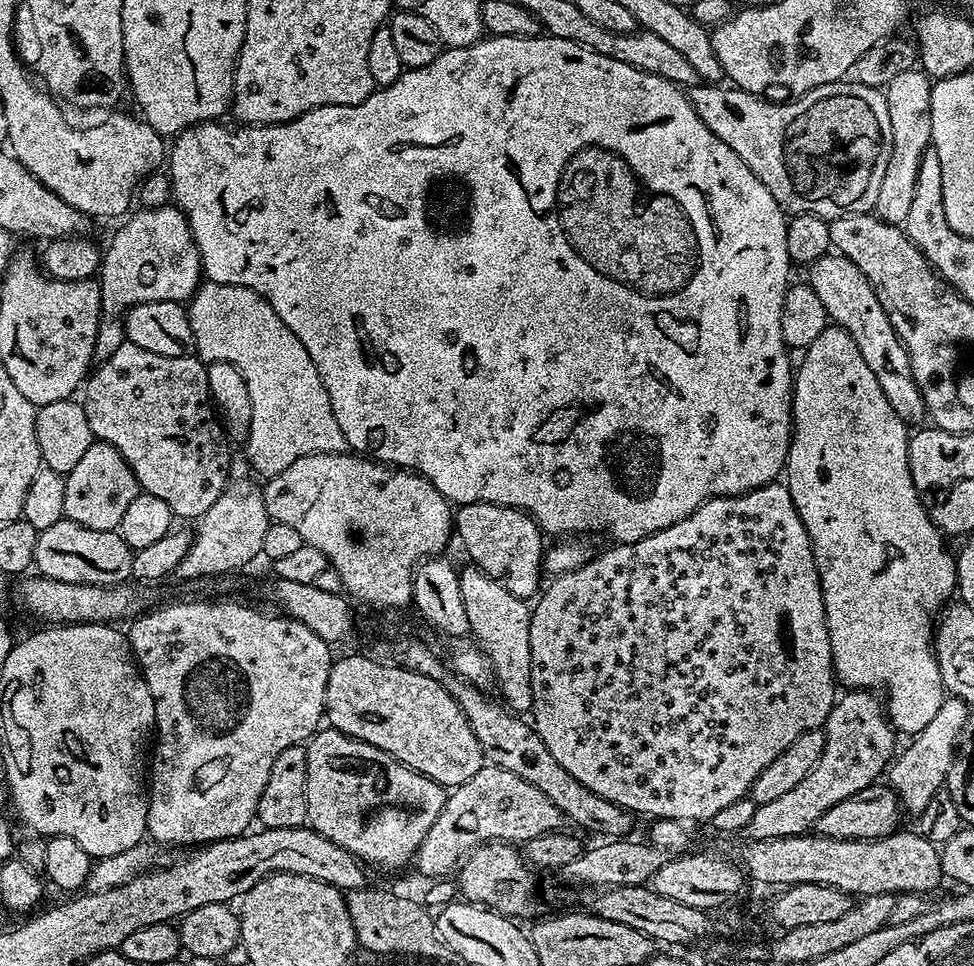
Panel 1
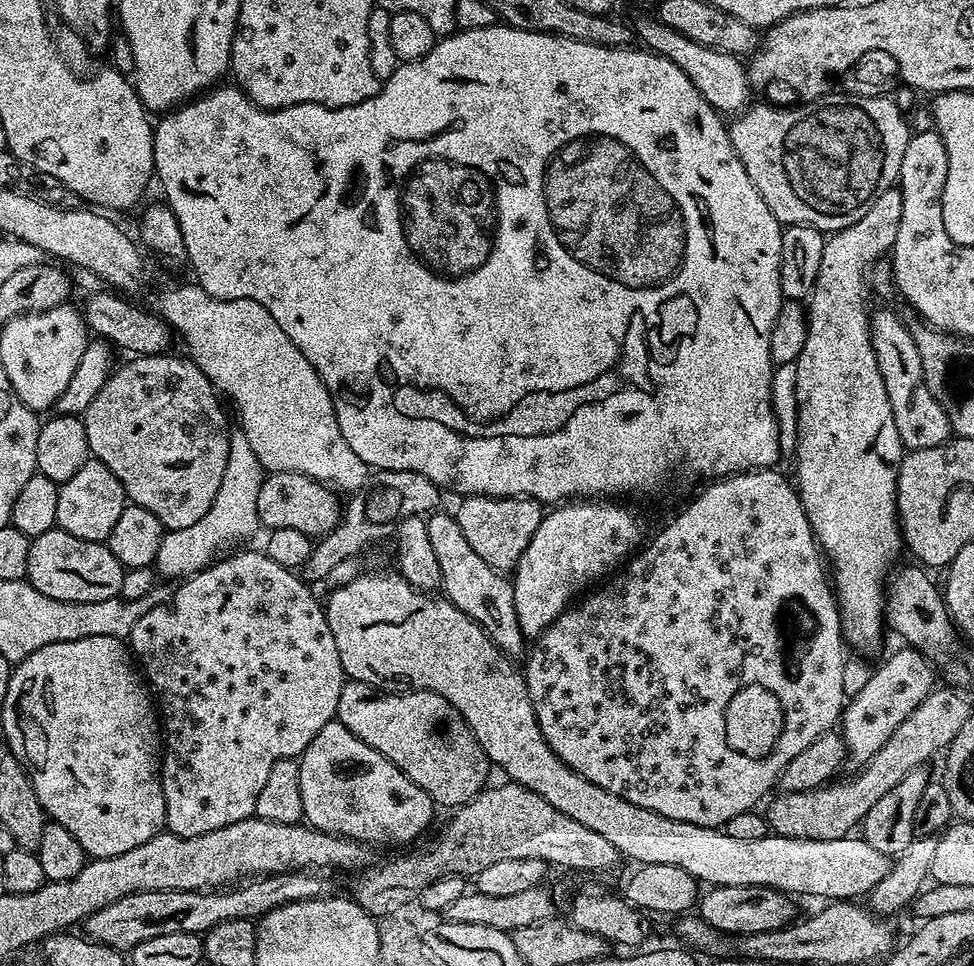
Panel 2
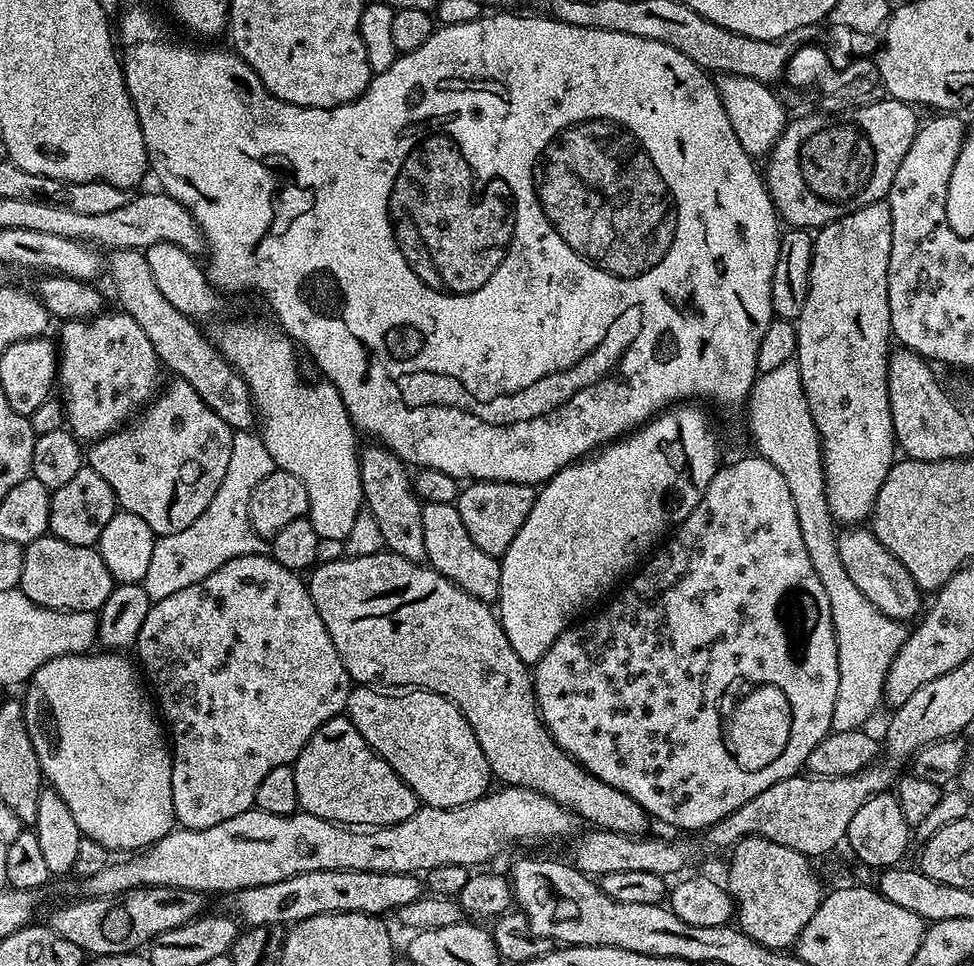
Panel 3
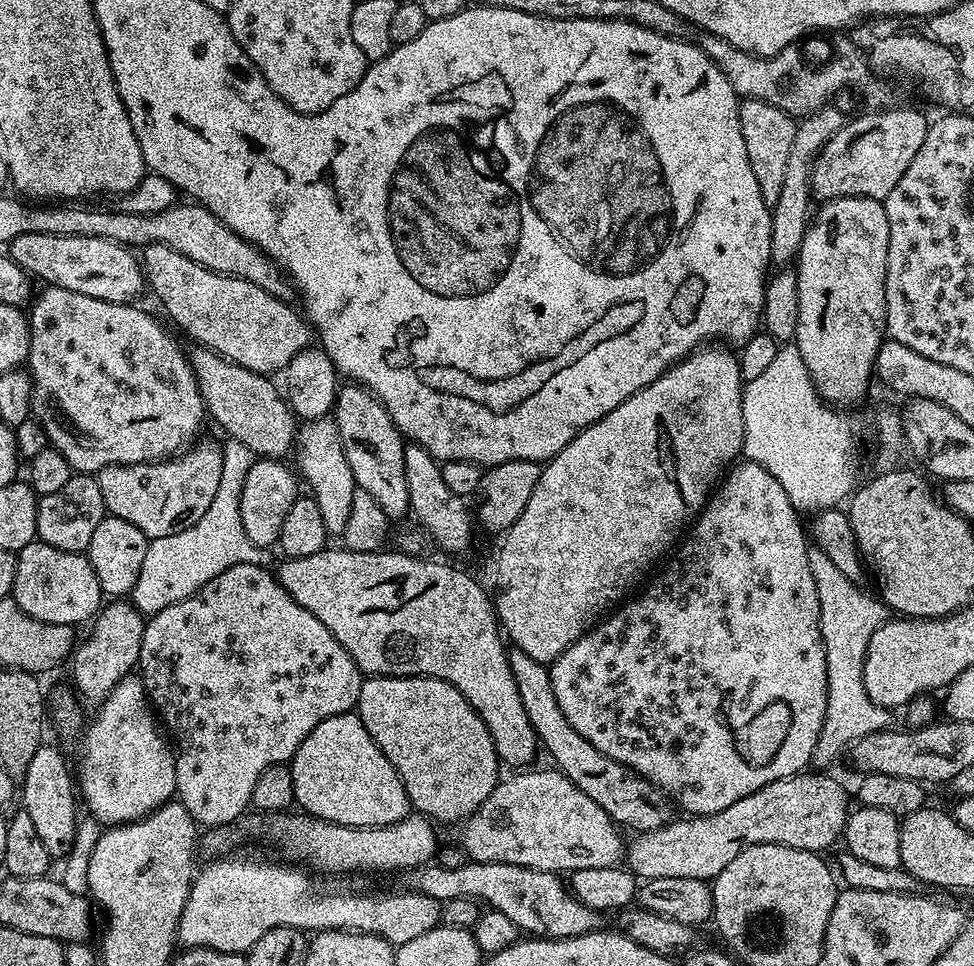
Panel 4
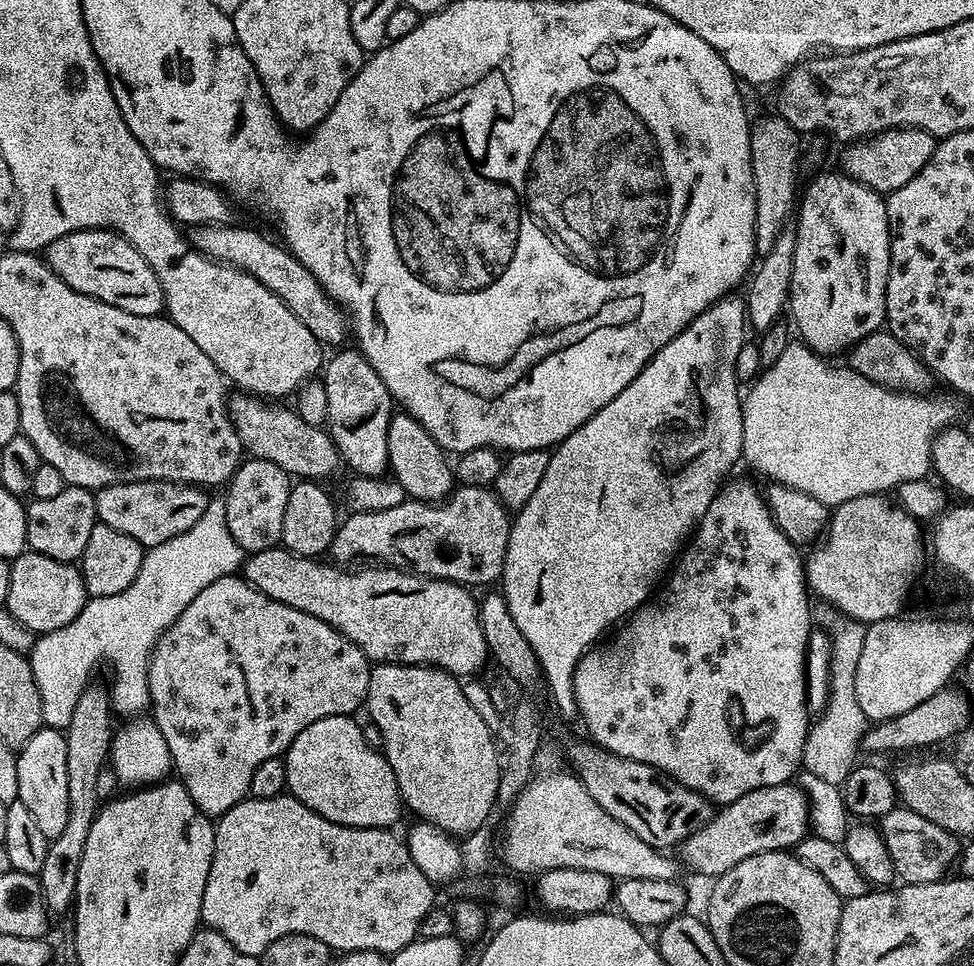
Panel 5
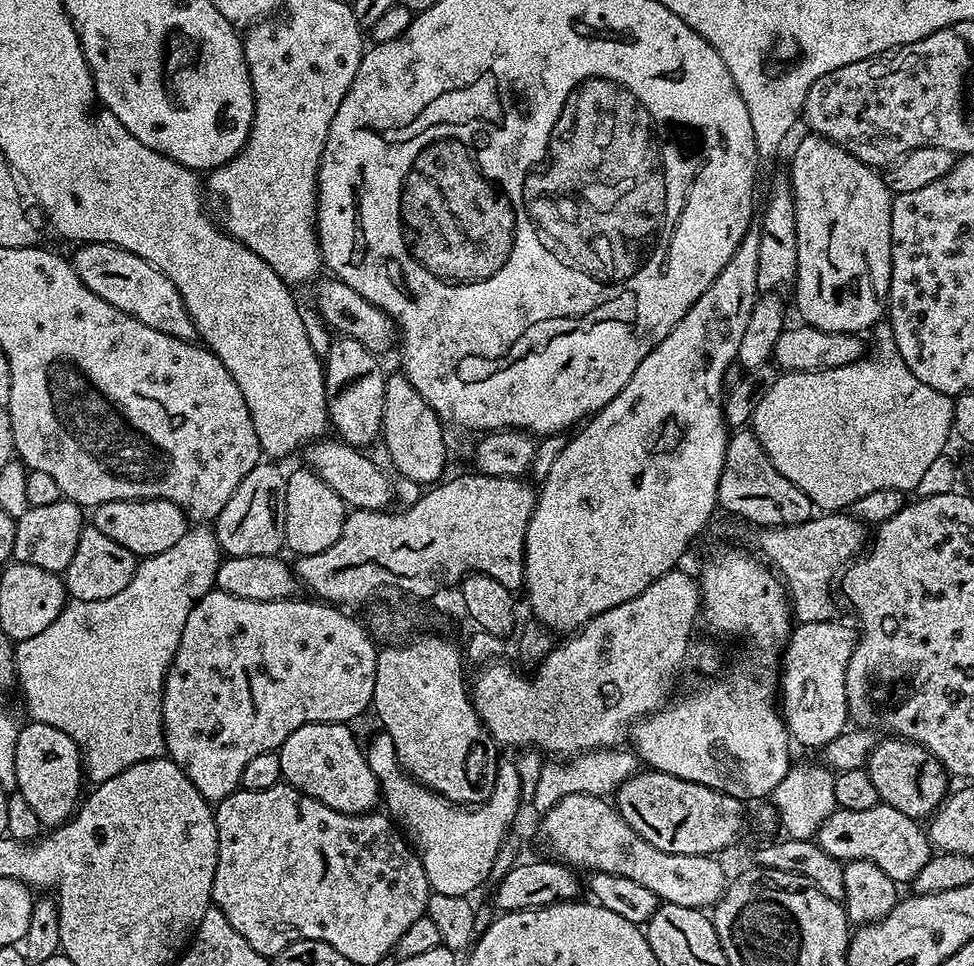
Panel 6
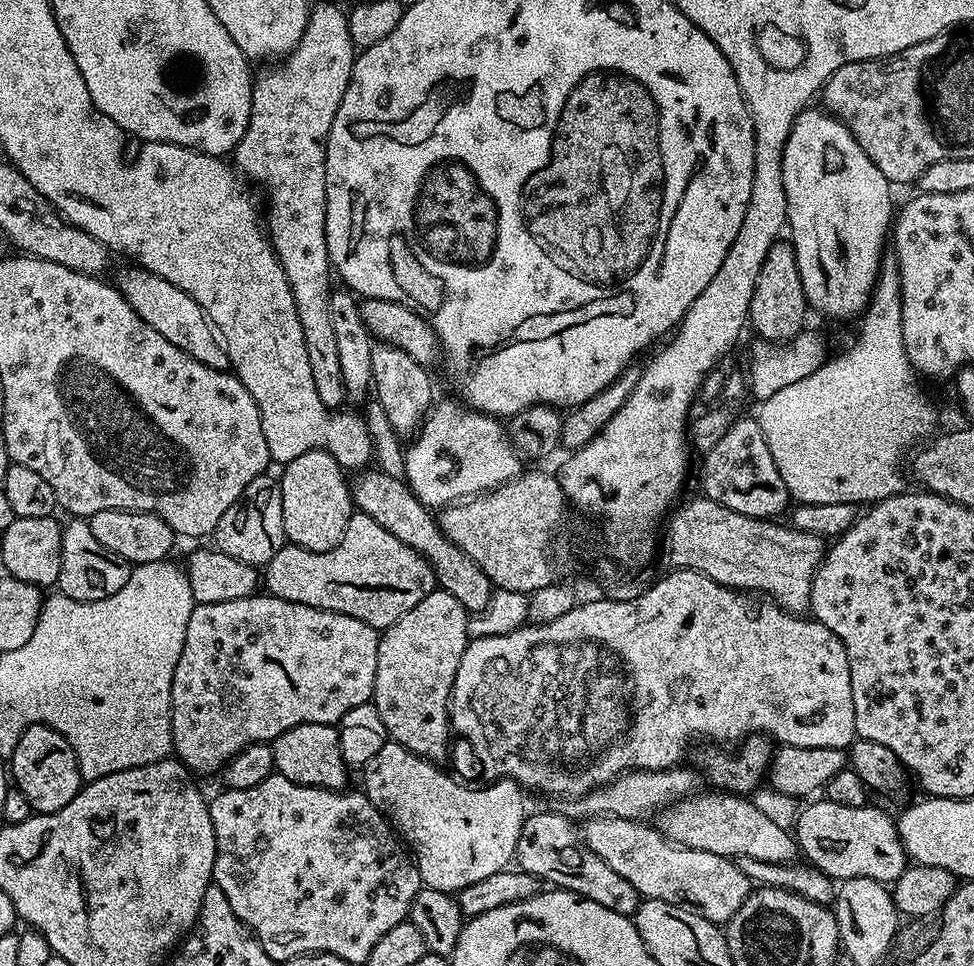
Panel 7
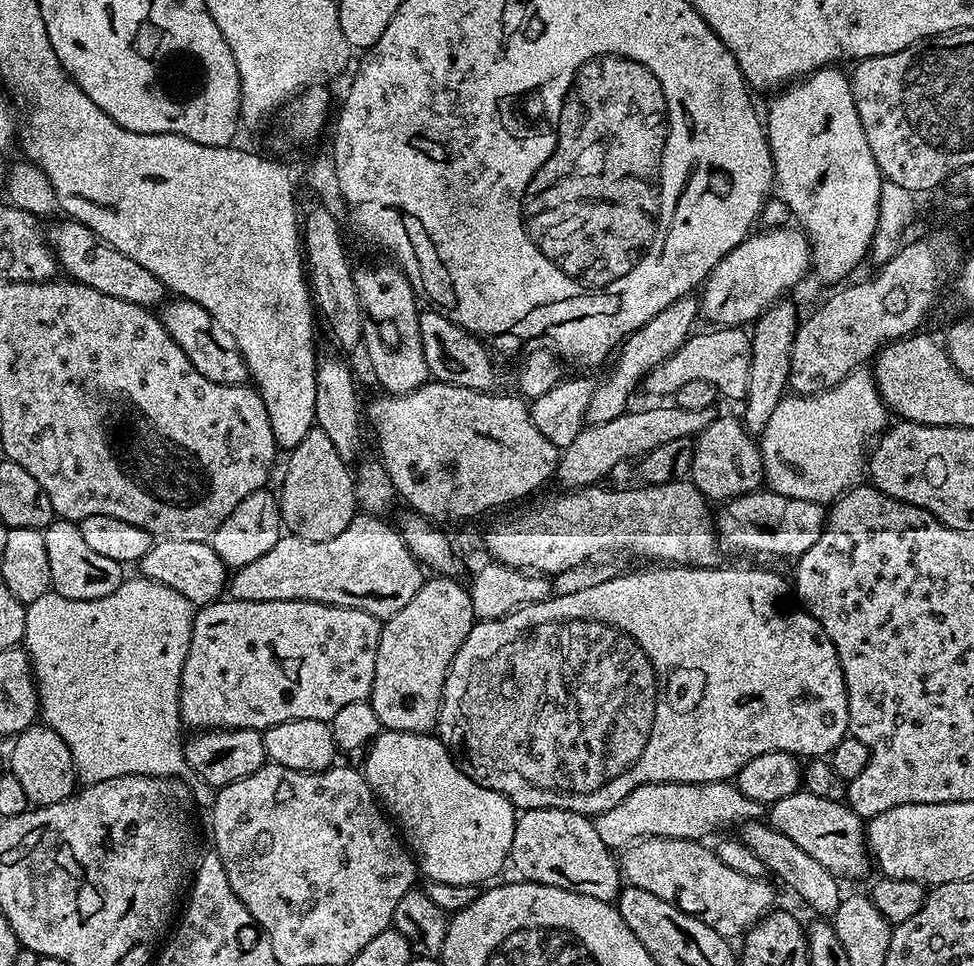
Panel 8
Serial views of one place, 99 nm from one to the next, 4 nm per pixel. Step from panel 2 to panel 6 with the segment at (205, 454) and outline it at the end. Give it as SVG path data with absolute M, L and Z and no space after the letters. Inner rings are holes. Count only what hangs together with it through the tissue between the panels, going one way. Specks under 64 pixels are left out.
M119 500L106 502L91 509L91 527L102 530L106 538L118 542L118 546L126 546L138 558L162 554L162 550L170 550L182 534L190 527L188 515L169 500Z

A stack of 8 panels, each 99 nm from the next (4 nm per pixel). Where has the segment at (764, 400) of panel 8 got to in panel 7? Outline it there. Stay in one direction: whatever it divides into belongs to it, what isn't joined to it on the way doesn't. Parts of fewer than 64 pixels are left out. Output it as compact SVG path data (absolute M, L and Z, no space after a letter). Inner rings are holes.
M777 242L770 246L770 254L766 254L762 270L758 270L758 282L754 286L754 298L750 298L748 311L750 328L757 332L756 336L760 340L790 340L806 328L804 315L809 315L809 312L796 252L792 249L791 243Z

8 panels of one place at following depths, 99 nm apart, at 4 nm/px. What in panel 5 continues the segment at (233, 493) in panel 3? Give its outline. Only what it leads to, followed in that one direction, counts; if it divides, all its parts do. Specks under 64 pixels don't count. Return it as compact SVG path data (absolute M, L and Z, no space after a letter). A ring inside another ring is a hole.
M209 499L206 511L190 530L178 534L178 538L170 538L170 542L162 542L158 546L147 549L142 558L142 566L138 570L138 578L122 590L122 594L109 596L93 596L82 606L78 618L74 622L66 622L58 630L43 633L33 643L30 651L34 682L38 686L38 694L45 702L50 702L50 724L53 728L66 730L70 726L70 718L74 714L74 706L78 706L78 698L89 687L92 671L99 664L112 667L112 688L110 687L110 705L117 717L136 718L140 712L149 707L148 699L148 663L152 657L154 646L163 632L210 586L210 582L218 582L218 578L230 576L241 571L246 553L234 536L230 534L230 526L226 526L226 506L223 499Z

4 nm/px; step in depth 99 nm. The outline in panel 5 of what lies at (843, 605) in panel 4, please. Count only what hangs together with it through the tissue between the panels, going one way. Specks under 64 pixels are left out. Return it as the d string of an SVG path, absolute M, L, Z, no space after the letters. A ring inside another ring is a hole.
M828 606L823 609L825 612L819 613L818 620L822 623L823 631L828 633L832 640L832 657L830 658L830 690L828 691L828 704L823 712L815 719L815 722L808 729L806 746L804 747L804 759L802 761L803 771L814 774L816 778L823 778L826 782L837 786L843 785L852 769L858 763L858 757L861 755L862 745L864 743L864 734L870 727L870 721L866 714L858 706L857 691L854 690L854 678L857 677L858 658L861 657L862 646L865 645L866 627L858 620L851 620L843 612L836 611L835 608Z

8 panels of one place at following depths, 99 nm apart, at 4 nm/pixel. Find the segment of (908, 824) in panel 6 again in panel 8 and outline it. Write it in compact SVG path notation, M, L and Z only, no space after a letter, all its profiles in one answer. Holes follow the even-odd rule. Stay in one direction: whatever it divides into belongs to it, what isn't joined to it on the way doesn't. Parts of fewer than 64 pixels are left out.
M801 790L790 794L790 798L778 798L778 802L771 804L766 820L773 828L786 834L786 838L792 839L801 850L806 850L810 858L822 862L822 866L838 878L864 876L868 872L868 864L870 868L865 821L854 814L847 803L818 798Z

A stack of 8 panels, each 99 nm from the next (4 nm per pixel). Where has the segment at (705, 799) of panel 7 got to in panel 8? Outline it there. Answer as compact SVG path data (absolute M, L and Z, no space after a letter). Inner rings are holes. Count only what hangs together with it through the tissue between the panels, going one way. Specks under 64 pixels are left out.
M763 819L749 820L743 825L742 832L744 844L754 850L758 862L762 862L769 873L773 872L798 899L805 900L814 911L821 912L821 917L828 918L836 913L842 899L841 881L833 872L826 870L822 862L810 858L806 850L801 850L792 839L786 838L786 834Z

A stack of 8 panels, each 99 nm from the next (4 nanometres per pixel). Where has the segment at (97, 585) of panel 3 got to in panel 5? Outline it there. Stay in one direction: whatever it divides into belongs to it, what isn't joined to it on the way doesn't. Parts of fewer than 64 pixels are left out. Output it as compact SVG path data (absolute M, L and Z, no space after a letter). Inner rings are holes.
M26 550L16 560L11 561L10 594L7 611L33 634L43 634L74 622L82 606L90 599L84 575L75 563L55 560L46 554Z

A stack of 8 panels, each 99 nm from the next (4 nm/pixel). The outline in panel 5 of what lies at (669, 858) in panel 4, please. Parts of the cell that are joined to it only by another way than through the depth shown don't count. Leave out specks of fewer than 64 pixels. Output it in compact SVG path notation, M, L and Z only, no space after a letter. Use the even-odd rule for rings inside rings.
M795 783L766 786L742 794L734 802L723 805L702 830L690 834L679 849L679 859L688 868L715 878L726 874L738 862L763 852L782 852L795 849L796 843L809 835L808 797Z

